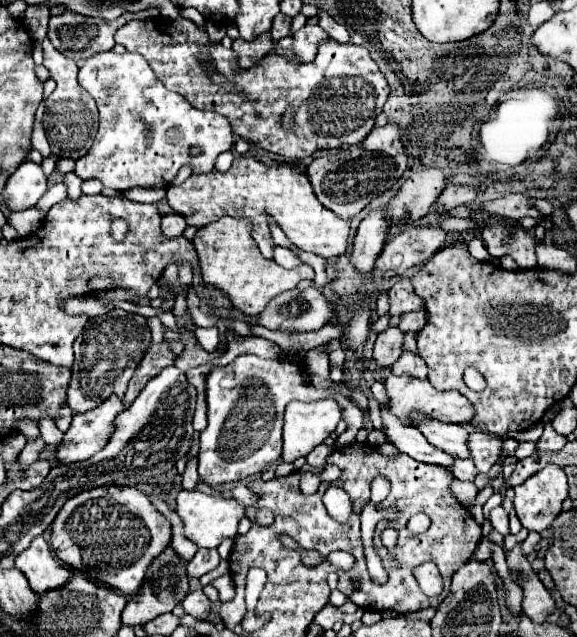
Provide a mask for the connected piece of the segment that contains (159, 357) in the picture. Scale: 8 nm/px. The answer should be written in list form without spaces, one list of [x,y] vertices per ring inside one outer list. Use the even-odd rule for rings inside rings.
[[[167,341],[149,347],[147,353],[145,353],[145,357],[143,357],[143,361],[141,361],[141,365],[137,367],[133,379],[129,381],[129,389],[127,389],[127,393],[125,393],[125,407],[129,407],[129,405],[135,401],[137,393],[141,393],[141,389],[145,387],[145,383],[147,383],[149,379],[153,379],[157,373],[161,373],[161,369],[173,365],[177,357],[179,357],[179,355],[175,355],[175,353],[169,349],[169,343],[167,343]]]

